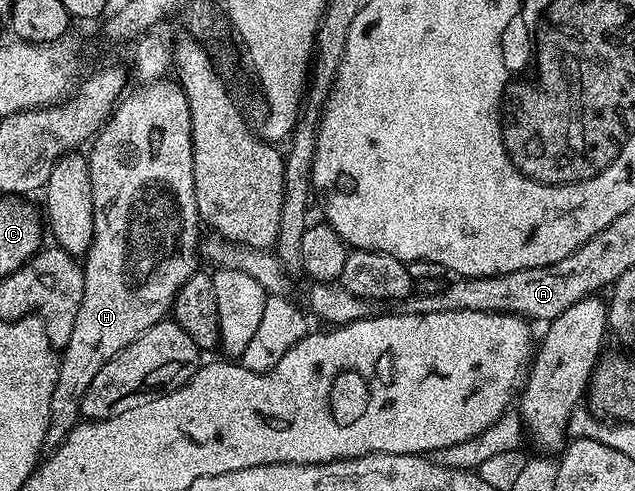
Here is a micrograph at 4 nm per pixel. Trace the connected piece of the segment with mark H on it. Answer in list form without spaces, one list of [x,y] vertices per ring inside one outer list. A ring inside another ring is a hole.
[[[156,79],[150,83],[140,84],[138,86],[140,89],[132,97],[130,95],[124,96],[116,104],[103,128],[95,134],[90,142],[89,150],[91,149],[91,153],[86,154],[91,190],[93,191],[91,202],[93,203],[95,234],[91,240],[91,245],[87,248],[85,260],[82,262],[85,291],[81,295],[81,307],[77,311],[77,319],[73,323],[73,335],[69,335],[69,343],[66,349],[62,350],[59,370],[57,371],[57,383],[53,395],[49,399],[49,427],[45,431],[45,439],[43,440],[43,444],[48,450],[56,449],[67,438],[69,431],[73,431],[73,427],[79,424],[81,420],[79,411],[81,399],[85,395],[89,383],[93,383],[93,375],[97,375],[97,371],[101,371],[101,367],[106,361],[113,359],[125,347],[129,347],[129,343],[133,343],[133,339],[137,339],[146,329],[153,327],[158,321],[164,320],[172,312],[177,291],[181,291],[183,284],[197,271],[195,253],[197,257],[197,250],[201,245],[201,236],[199,237],[201,222],[197,211],[197,199],[193,191],[193,147],[191,146],[189,103],[182,88],[174,80],[171,80],[172,82],[167,80]]]

